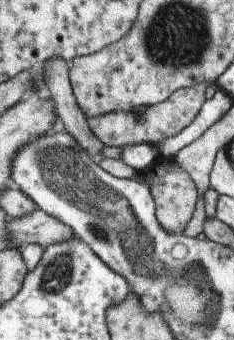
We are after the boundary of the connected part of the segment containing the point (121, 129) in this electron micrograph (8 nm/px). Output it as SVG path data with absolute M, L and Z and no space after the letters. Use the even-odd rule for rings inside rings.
M203 82L188 88L181 88L161 103L131 111L114 111L104 116L86 118L86 121L93 135L99 138L105 146L124 148L133 144L151 144L151 147L157 147L159 143L163 143L163 139L171 139L177 133L181 133L197 117L206 100L205 89L211 84L213 83Z

